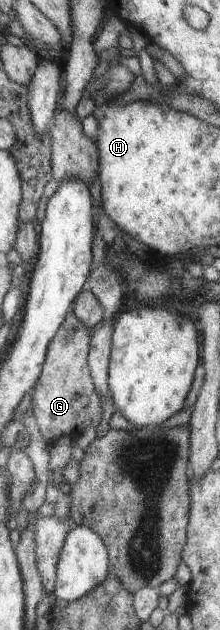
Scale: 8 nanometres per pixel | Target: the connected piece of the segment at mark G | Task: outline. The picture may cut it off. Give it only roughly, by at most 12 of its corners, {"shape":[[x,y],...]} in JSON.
{"shape":[[70,309],[31,391],[50,446],[101,421],[91,332]]}

